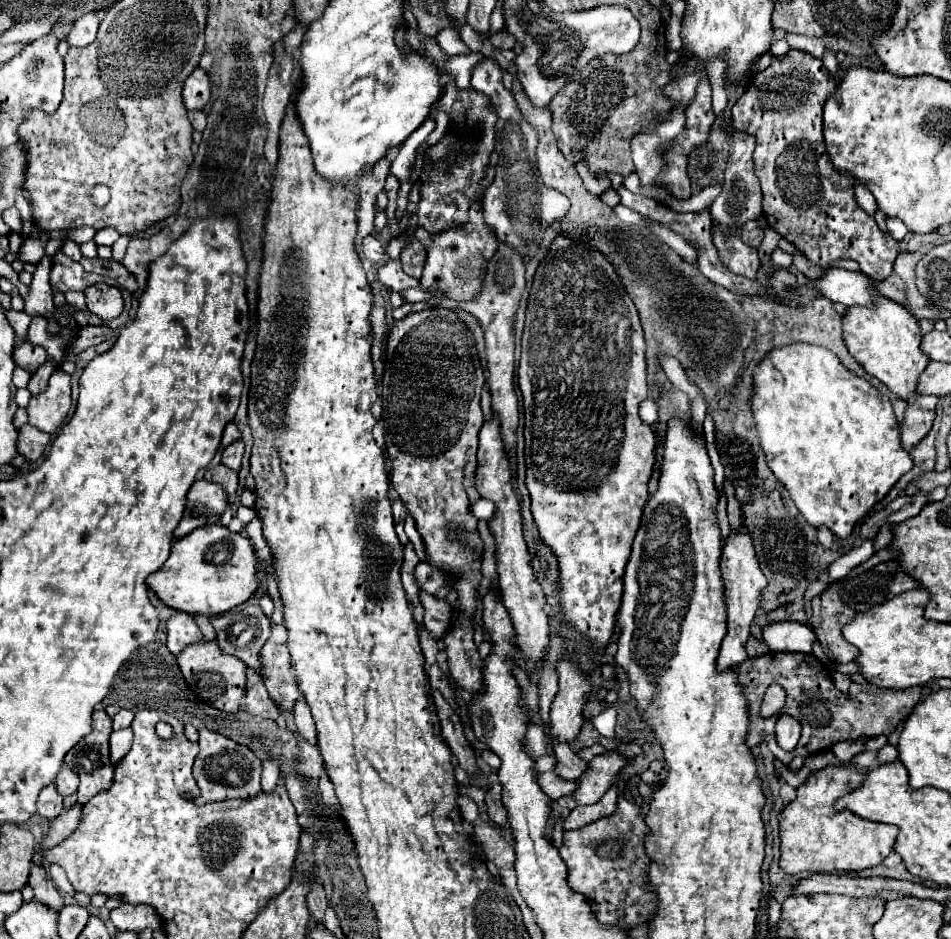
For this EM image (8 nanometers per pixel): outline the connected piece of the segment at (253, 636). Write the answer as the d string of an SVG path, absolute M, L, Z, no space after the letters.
M255 600L245 604L245 616L221 616L213 620L215 640L225 654L233 654L235 658L249 664L255 672L261 672L261 646L271 634L269 618L263 614Z

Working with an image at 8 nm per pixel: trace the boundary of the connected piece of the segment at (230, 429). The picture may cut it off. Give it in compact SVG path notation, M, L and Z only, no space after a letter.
M229 422L229 424L225 426L225 432L223 432L223 440L221 440L221 448L229 446L231 442L235 442L235 440L239 440L239 438L241 438L241 432L237 430L237 426L235 426L233 422Z

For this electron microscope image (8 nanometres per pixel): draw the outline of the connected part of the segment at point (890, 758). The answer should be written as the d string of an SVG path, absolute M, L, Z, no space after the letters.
M887 744L878 751L877 759L881 763L891 763L897 760L898 751L896 746Z

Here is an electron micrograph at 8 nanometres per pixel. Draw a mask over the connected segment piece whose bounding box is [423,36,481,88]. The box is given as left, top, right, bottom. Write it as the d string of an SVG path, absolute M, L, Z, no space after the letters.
M425 36L423 48L427 50L429 58L437 64L437 68L445 74L449 74L459 88L469 88L471 80L471 70L473 66L481 60L481 54L465 54L455 56L445 56L441 46L437 44L435 36Z

